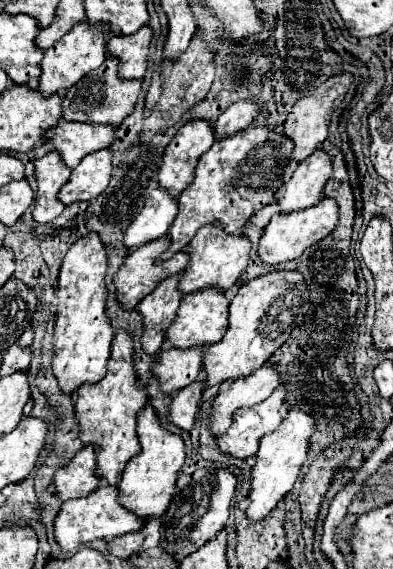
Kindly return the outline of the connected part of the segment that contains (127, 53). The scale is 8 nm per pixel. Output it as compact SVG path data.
M143 26L139 32L131 34L131 36L113 36L107 42L107 54L117 56L121 60L119 76L123 76L123 78L143 78L145 76L145 72L147 72L147 54L149 54L151 40L153 40L153 30L149 26Z

